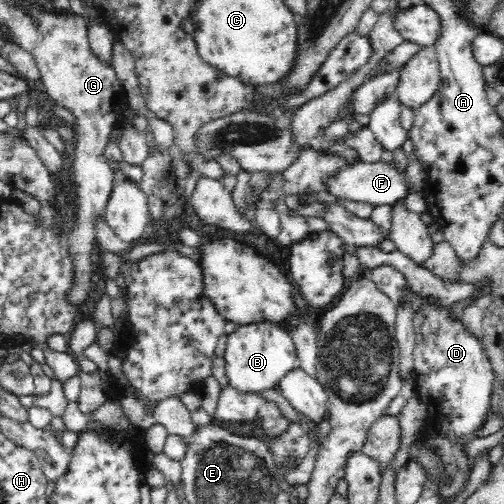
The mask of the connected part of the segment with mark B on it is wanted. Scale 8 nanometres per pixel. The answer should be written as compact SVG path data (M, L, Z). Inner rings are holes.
M260 320L258 324L240 324L227 335L224 358L227 384L242 392L254 394L277 388L282 377L301 366L295 342L288 329L284 325L270 323L269 320Z

